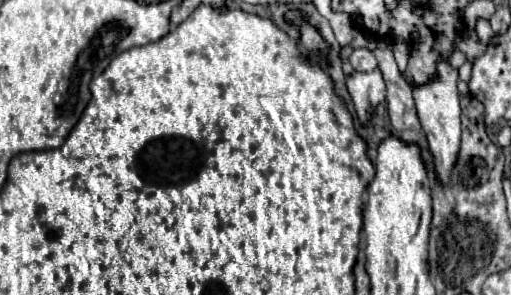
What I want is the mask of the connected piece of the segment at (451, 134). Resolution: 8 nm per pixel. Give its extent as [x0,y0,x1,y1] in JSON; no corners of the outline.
[414,61,460,183]

